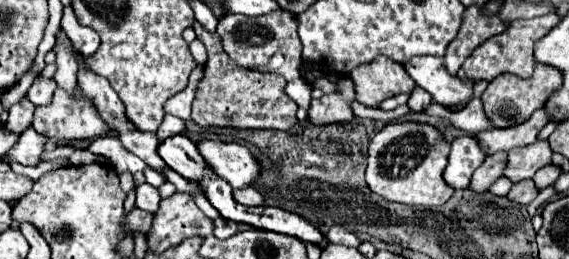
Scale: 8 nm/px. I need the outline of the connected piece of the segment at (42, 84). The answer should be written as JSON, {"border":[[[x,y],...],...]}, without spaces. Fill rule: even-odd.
{"border":[[[37,78],[37,80],[33,82],[33,86],[29,88],[29,92],[27,92],[27,98],[29,98],[35,106],[45,106],[45,104],[51,102],[55,88],[57,88],[57,84],[55,84],[53,78]]]}

